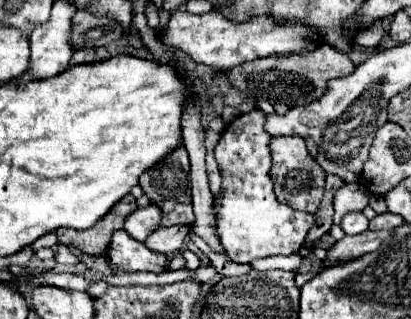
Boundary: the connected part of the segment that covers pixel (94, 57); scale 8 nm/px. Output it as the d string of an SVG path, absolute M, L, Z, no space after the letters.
M76 49L72 59L70 59L70 65L78 65L78 63L94 63L94 61L102 61L102 59L108 59L110 53L108 49Z

